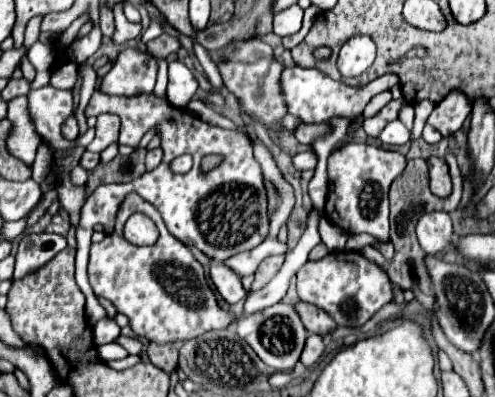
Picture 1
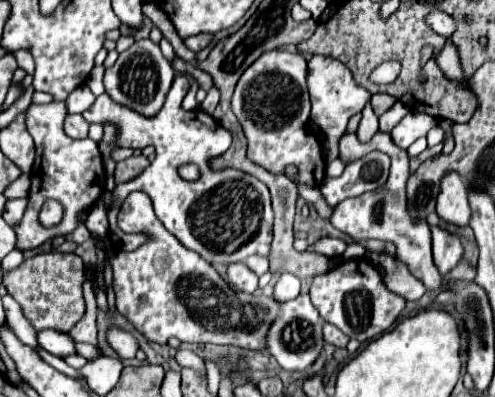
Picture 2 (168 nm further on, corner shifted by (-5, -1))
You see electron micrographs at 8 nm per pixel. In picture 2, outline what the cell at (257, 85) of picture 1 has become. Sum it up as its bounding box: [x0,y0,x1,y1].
[231,50,325,188]

